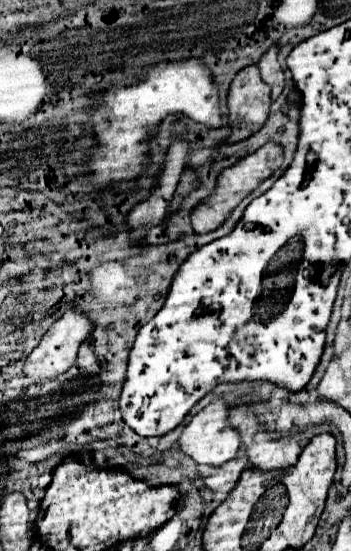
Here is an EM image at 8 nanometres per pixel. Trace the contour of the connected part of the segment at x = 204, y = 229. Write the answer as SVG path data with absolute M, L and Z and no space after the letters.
M265 143L261 149L257 149L255 153L243 157L239 163L235 163L233 167L225 169L219 179L217 179L217 189L215 193L205 199L205 203L201 203L193 215L191 215L191 221L193 221L193 229L195 233L209 233L209 231L215 231L217 227L221 227L225 223L225 219L231 215L231 211L261 183L265 181L267 177L271 177L283 163L283 147L279 143Z

